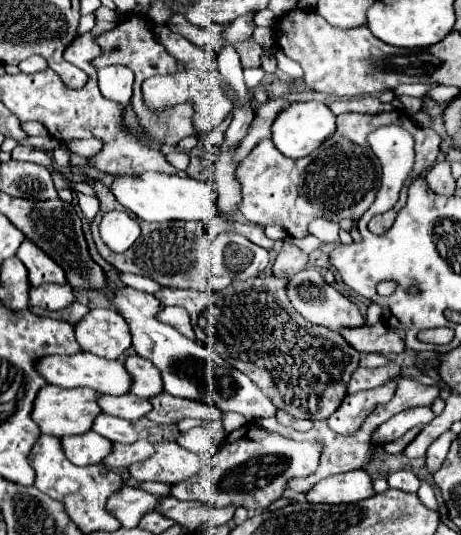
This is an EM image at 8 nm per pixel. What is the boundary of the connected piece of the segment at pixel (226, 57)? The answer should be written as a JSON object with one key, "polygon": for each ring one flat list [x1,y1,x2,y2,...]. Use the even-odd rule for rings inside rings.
{"polygon":[[225,45,221,49,221,53,217,55,217,61,219,61,219,71,221,75,231,83,231,89,237,93,239,101,241,103,249,103,249,97,247,97,247,87,243,83,243,69,241,69,241,63,239,63,239,55,237,51,233,49,233,45]]}

